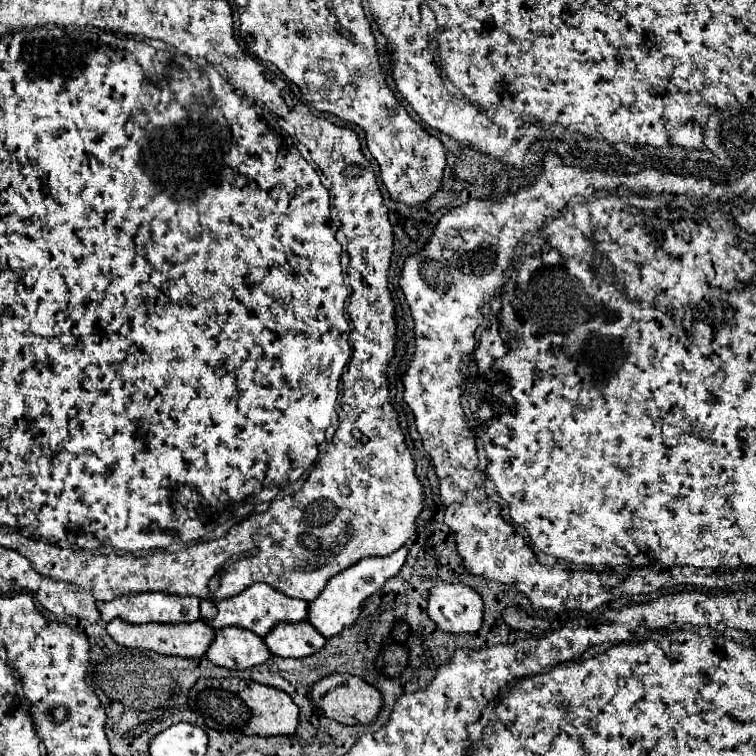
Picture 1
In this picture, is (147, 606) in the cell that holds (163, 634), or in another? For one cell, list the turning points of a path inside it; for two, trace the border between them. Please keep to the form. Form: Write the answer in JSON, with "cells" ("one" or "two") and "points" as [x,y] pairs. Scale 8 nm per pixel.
{"cells":"two","points":[[105,624],[117,618],[137,626],[148,623],[179,625],[201,620]]}

